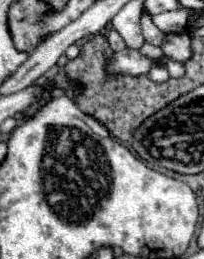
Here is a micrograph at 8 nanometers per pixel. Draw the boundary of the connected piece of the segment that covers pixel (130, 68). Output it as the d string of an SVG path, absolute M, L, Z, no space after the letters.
M124 49L114 53L114 57L108 61L108 71L120 73L120 75L148 75L150 65L152 65L152 59L140 55L140 51Z

